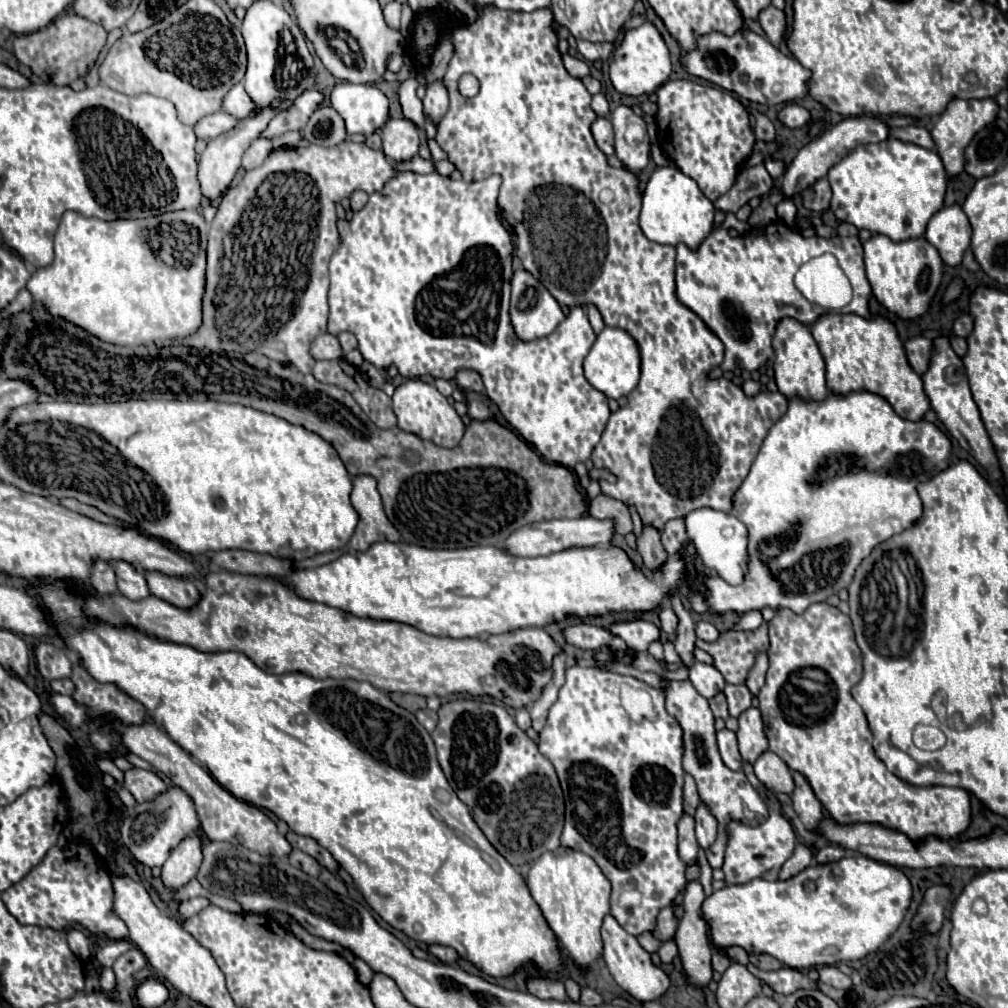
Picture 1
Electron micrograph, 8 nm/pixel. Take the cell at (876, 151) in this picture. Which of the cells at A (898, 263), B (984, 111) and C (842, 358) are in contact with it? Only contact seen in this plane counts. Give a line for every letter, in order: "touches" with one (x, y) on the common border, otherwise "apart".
A: touches (896, 240)
B: touches (942, 163)
C: apart

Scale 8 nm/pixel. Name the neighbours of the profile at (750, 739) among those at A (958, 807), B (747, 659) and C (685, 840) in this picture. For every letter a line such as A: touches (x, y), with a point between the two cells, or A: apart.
A: touches (763, 728)
B: apart
C: apart

